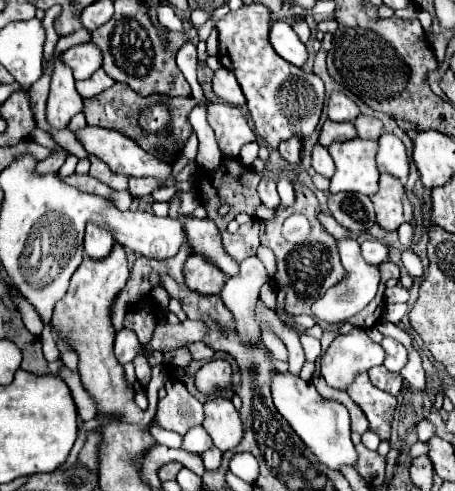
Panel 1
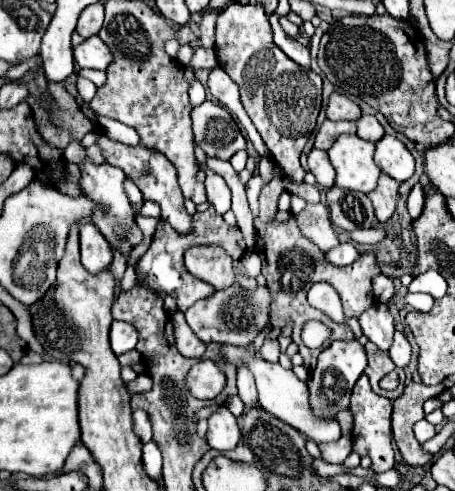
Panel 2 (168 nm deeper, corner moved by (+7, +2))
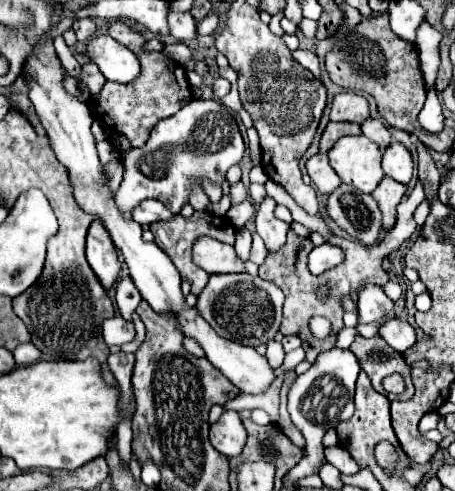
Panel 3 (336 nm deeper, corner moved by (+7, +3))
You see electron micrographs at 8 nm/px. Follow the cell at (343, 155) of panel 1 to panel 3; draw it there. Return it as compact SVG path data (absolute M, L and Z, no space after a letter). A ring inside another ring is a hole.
M364 135L340 137L328 155L342 183L354 185L362 193L372 193L384 177L380 167L382 151Z

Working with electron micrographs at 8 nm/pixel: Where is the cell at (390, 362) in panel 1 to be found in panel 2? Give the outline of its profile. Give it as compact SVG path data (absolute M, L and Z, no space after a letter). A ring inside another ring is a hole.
M376 302L372 304L372 308L364 310L358 316L362 334L368 336L370 342L374 342L380 350L388 350L392 344L392 336L394 336L394 318L392 312L386 304Z

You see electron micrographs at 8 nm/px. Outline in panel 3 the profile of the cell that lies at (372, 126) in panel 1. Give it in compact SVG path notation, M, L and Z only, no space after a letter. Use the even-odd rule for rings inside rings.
M372 117L366 119L366 121L362 123L362 133L364 133L370 141L374 141L380 149L386 149L386 147L390 145L390 141L392 141L388 127L386 127L380 119L372 119Z

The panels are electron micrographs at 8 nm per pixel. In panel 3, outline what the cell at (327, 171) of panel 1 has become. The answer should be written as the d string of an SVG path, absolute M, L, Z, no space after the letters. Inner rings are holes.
M318 153L318 155L310 157L306 161L306 169L308 169L308 175L310 175L312 183L316 185L316 189L324 195L330 195L342 183L340 177L336 175L336 171L330 167L326 153Z

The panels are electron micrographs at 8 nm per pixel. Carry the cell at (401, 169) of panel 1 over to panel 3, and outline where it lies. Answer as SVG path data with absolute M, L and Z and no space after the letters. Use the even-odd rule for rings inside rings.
M394 141L394 143L390 143L390 145L384 149L382 169L384 169L384 173L386 173L388 177L396 179L398 183L408 185L408 181L410 181L410 177L412 177L412 167L414 167L412 155L410 155L410 151L408 151L402 143Z

